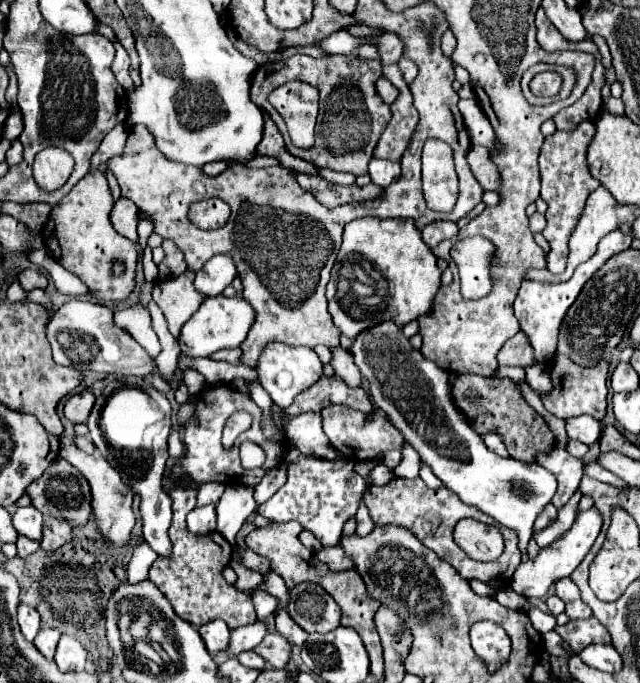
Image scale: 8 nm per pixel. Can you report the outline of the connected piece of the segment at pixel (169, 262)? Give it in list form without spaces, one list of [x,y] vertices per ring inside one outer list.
[[[164,240],[162,242],[162,248],[164,248],[166,256],[164,256],[162,264],[158,266],[158,270],[160,270],[160,276],[158,278],[160,280],[166,280],[166,278],[174,278],[174,276],[182,274],[188,268],[182,250],[172,240]]]

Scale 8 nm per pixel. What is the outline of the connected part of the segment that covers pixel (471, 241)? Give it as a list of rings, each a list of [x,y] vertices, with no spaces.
[[[464,238],[452,246],[452,260],[460,270],[462,296],[477,300],[486,296],[492,289],[491,267],[494,248],[486,238]]]

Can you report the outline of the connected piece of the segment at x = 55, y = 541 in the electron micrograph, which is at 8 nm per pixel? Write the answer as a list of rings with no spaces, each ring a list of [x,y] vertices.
[[[46,518],[42,528],[42,548],[44,550],[56,550],[58,546],[64,546],[72,538],[72,528],[62,518]]]

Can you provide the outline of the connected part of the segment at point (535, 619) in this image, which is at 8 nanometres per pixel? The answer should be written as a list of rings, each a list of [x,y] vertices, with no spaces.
[[[530,606],[527,615],[532,626],[541,634],[552,631],[556,626],[556,618],[553,615],[544,613],[535,606]]]

